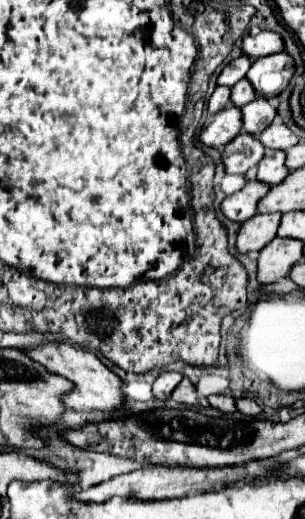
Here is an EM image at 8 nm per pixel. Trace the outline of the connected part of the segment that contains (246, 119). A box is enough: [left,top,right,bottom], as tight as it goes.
[241,99,275,135]

